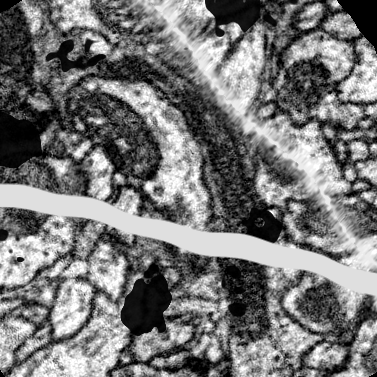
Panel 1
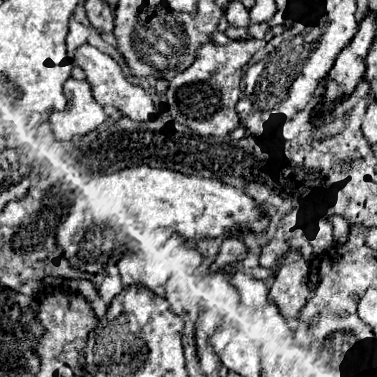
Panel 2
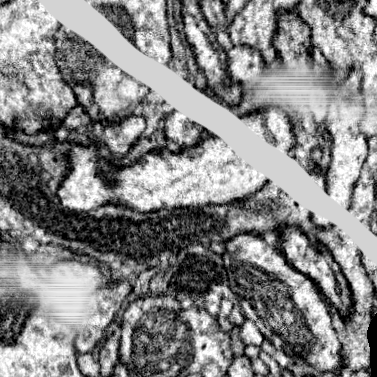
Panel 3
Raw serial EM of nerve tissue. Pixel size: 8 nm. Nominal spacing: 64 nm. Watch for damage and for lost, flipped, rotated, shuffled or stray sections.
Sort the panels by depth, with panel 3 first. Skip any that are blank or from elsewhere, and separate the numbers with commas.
3, 2, 1

